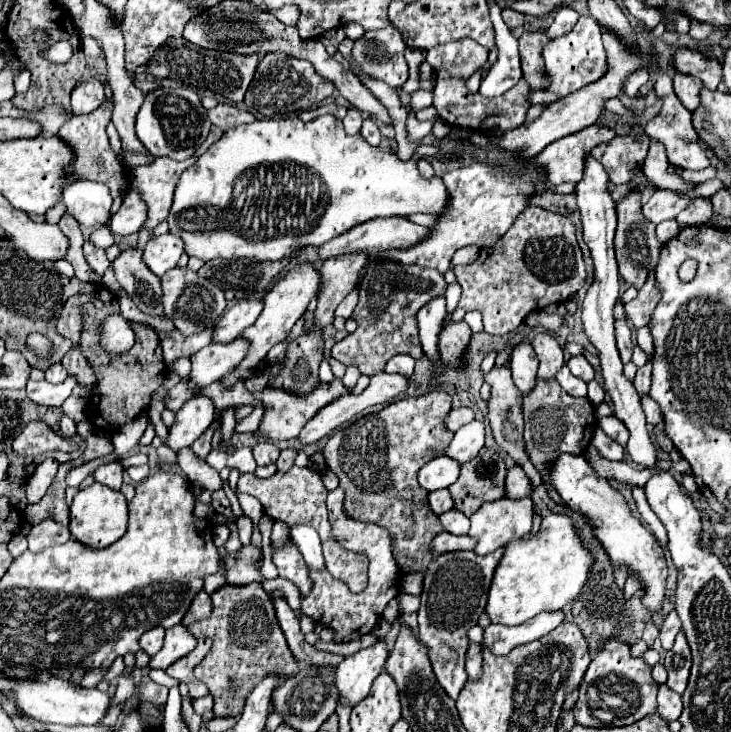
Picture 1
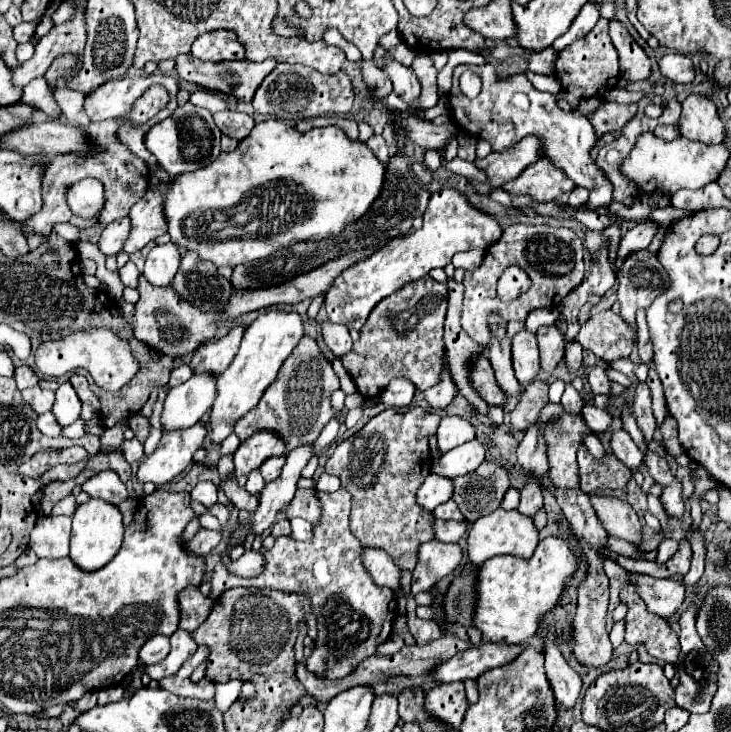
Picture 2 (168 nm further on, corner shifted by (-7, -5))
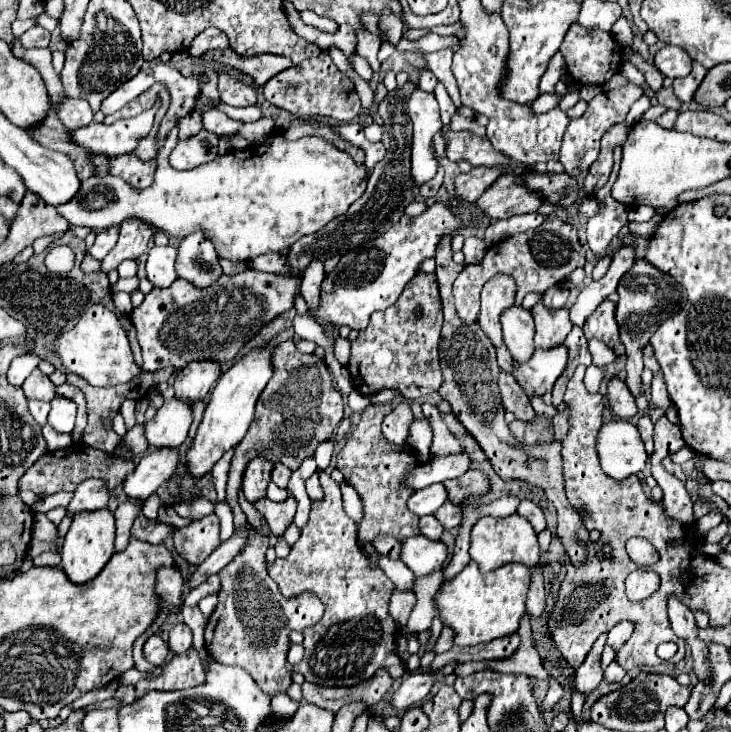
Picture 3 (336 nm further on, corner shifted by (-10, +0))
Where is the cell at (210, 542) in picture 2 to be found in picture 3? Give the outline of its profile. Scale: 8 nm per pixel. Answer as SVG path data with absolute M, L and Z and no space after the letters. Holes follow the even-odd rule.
M210 514L202 520L194 520L190 526L184 526L174 532L174 548L180 558L188 564L198 566L220 546L220 528L218 516Z

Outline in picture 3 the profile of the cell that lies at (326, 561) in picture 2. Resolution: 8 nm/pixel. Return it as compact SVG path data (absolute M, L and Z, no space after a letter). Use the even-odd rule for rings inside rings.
M320 472L324 500L314 502L310 520L302 528L302 536L292 546L288 558L268 564L268 574L278 582L284 598L312 592L326 606L322 620L304 634L304 658L290 672L298 672L306 682L318 686L348 688L372 678L378 670L386 670L394 680L406 674L404 662L396 656L396 640L400 630L388 614L392 580L376 568L358 544L356 524L346 516L340 486L328 472Z

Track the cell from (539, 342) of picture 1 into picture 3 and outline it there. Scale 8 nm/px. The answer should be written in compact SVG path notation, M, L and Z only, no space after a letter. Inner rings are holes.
M538 302L532 308L536 334L534 344L536 348L552 348L566 340L572 330L572 322L568 318L568 308L548 308Z

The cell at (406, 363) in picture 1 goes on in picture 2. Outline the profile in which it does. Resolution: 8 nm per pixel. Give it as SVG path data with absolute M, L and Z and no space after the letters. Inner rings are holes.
M395 377L387 385L387 389L381 393L381 401L389 405L409 405L415 395L415 385L407 377Z

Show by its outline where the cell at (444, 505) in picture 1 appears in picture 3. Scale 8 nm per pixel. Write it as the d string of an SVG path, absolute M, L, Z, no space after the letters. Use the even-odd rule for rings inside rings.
M444 502L444 506L440 506L440 510L434 514L438 518L438 522L444 526L444 530L452 530L460 524L462 520L462 514L460 514L460 508L454 506L452 502Z

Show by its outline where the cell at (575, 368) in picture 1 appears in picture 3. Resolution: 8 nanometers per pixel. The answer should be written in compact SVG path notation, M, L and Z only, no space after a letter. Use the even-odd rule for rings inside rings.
M612 378L608 382L608 402L610 402L616 418L630 420L638 414L636 400L632 398L628 386L624 386L624 380L620 380L620 378Z

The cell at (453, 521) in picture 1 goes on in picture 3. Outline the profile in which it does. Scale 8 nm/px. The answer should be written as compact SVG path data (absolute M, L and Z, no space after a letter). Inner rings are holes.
M422 516L420 518L420 532L430 538L430 540L440 540L444 528L440 526L440 522L436 522L434 516Z

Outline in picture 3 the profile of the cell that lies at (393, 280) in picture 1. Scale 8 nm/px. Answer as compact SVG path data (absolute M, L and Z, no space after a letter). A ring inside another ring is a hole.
M418 272L396 304L382 312L374 312L370 324L360 330L356 342L352 342L348 372L354 388L364 396L372 396L384 388L398 388L408 400L436 392L442 384L438 358L440 328L442 302L436 276Z

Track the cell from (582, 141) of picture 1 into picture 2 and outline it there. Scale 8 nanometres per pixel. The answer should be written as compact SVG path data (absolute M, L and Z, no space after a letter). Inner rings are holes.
M541 157L539 161L529 165L529 169L525 169L517 179L505 183L503 189L511 195L527 193L535 201L555 201L567 197L575 189L575 183L549 157Z

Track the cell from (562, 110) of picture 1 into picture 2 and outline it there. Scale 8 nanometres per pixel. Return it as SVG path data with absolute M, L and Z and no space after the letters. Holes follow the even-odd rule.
M527 135L521 141L517 141L515 145L511 145L507 151L493 151L489 153L485 159L475 159L475 165L479 169L483 169L489 177L489 183L481 185L477 181L473 181L473 187L479 193L489 193L495 187L501 187L513 179L517 179L521 175L521 171L525 171L531 163L535 163L545 147L541 143L541 139L537 139L535 135Z

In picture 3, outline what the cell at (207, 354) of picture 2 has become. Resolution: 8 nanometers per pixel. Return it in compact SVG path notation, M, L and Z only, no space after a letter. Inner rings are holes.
M192 362L174 380L176 398L182 402L198 402L208 396L212 386L220 376L220 366L216 362Z

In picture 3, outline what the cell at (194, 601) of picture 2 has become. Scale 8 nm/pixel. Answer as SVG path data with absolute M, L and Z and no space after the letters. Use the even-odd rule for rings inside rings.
M162 566L156 570L156 594L170 604L170 612L176 612L182 604L184 580L174 566Z

